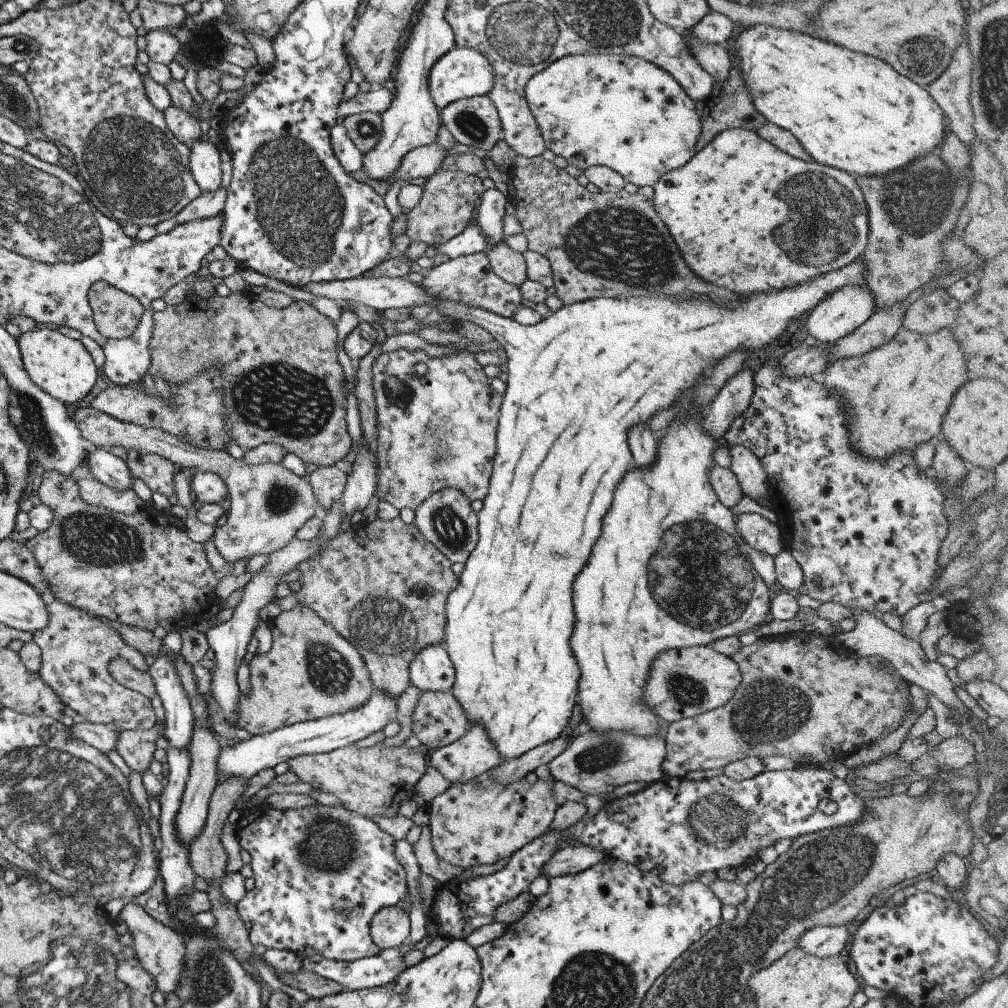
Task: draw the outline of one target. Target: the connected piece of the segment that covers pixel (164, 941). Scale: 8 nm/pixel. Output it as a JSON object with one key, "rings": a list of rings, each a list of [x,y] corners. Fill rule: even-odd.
{"rings":[[[133,901],[126,902],[123,905],[119,911],[118,919],[123,921],[125,932],[128,932],[132,938],[133,956],[137,958],[137,962],[141,964],[143,970],[153,978],[156,989],[163,995],[169,994],[169,992],[175,993],[179,974],[183,968],[183,956],[185,956],[185,948],[183,948],[179,933],[169,926],[163,926],[161,922],[157,922]]]}

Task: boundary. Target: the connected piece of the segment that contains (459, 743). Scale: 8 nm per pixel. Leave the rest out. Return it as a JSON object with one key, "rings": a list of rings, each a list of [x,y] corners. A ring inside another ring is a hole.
{"rings":[[[470,722],[467,732],[449,746],[435,749],[429,761],[449,784],[465,784],[501,763],[501,756],[477,722]]]}

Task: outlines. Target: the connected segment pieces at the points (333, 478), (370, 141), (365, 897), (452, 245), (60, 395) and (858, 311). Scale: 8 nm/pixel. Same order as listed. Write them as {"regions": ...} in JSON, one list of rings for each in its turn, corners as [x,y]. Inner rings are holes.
{"regions":[[[[339,465],[324,466],[317,467],[307,474],[305,479],[311,487],[317,504],[326,511],[339,502],[345,488],[346,474]]],[[[372,112],[355,113],[343,118],[341,123],[347,138],[363,155],[369,152],[381,138],[381,117]]],[[[264,802],[263,804],[252,806],[247,810],[243,821],[238,825],[236,831],[236,839],[239,846],[249,853],[249,866],[253,873],[254,884],[253,889],[250,892],[246,892],[245,896],[235,903],[235,908],[242,922],[249,922],[251,925],[248,929],[248,938],[252,946],[259,946],[261,944],[261,946],[265,946],[267,949],[288,950],[299,957],[315,953],[323,958],[341,962],[351,962],[352,960],[375,956],[380,951],[373,944],[371,936],[369,936],[369,922],[371,922],[373,914],[377,914],[381,908],[395,906],[403,901],[406,896],[406,884],[405,870],[403,870],[394,855],[396,840],[393,840],[387,832],[383,832],[372,819],[348,811],[343,806],[314,805],[298,810],[277,810]]],[[[474,222],[469,223],[461,233],[447,242],[441,243],[439,252],[445,254],[448,259],[457,258],[459,256],[471,255],[479,252],[485,252],[487,242],[485,237]]],[[[38,326],[35,330],[21,333],[16,338],[16,343],[23,370],[29,380],[61,404],[75,404],[93,388],[97,380],[97,368],[79,339],[71,339],[57,329]]],[[[866,284],[863,286],[843,286],[829,296],[825,296],[821,302],[818,302],[805,320],[807,334],[815,338],[818,343],[831,344],[850,332],[853,332],[860,324],[863,324],[867,318],[875,311],[875,300],[873,294],[869,292]]]]}

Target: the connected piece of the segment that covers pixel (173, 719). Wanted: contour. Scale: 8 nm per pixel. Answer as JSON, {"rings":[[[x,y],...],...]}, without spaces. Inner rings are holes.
{"rings":[[[169,631],[167,636],[161,639],[161,648],[159,648],[153,664],[148,666],[149,676],[153,680],[153,688],[155,688],[155,693],[159,696],[164,710],[165,720],[162,735],[167,739],[168,746],[179,750],[179,752],[188,748],[194,727],[194,716],[189,699],[181,686],[181,682],[179,682],[179,678],[177,678],[177,674],[175,674],[175,666],[173,666],[173,658],[180,656],[180,648],[180,635],[175,631]]]}

